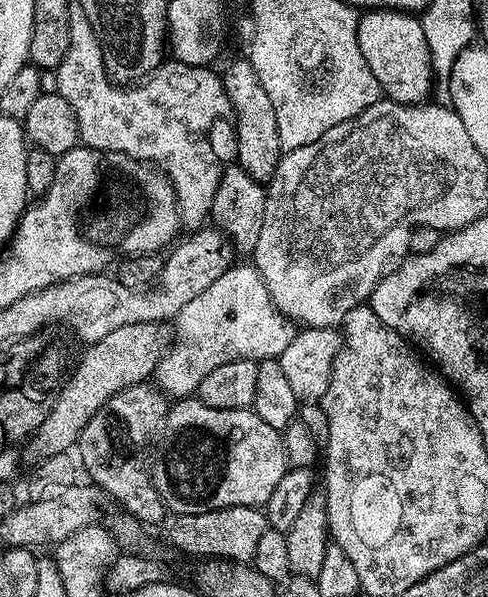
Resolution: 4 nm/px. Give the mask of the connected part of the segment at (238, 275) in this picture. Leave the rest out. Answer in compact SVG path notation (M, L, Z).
M235 264L231 266L220 280L215 280L210 287L204 288L196 300L188 300L176 319L176 341L167 350L166 355L158 361L158 369L154 371L152 378L157 389L174 400L181 400L197 395L200 388L200 380L212 372L212 368L220 368L220 364L240 360L241 358L277 358L282 355L284 348L292 344L296 330L282 313L276 308L260 272L252 264Z

